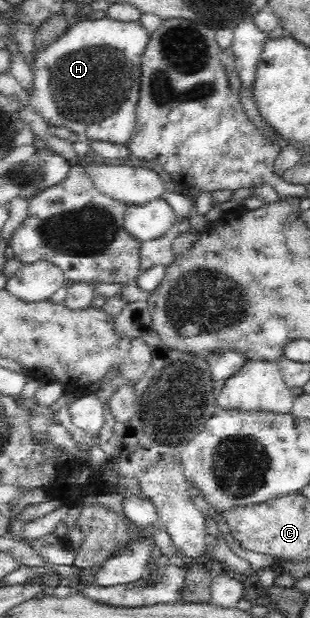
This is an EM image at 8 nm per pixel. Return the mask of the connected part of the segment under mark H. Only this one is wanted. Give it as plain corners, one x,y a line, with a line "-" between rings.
100,18
82,20
67,26
56,40
35,48
31,58
32,88
24,90
26,100
36,116
49,125
69,128
82,138
126,145
136,123
135,106
139,99
141,54
149,34
138,22

